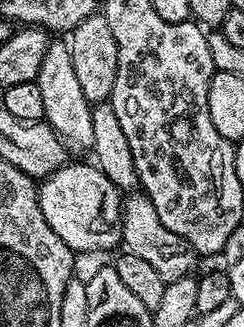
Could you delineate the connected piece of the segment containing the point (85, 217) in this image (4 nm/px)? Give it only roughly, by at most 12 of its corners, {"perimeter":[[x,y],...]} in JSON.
{"perimeter":[[93,162],[38,184],[48,226],[75,254],[119,243],[123,193]]}

